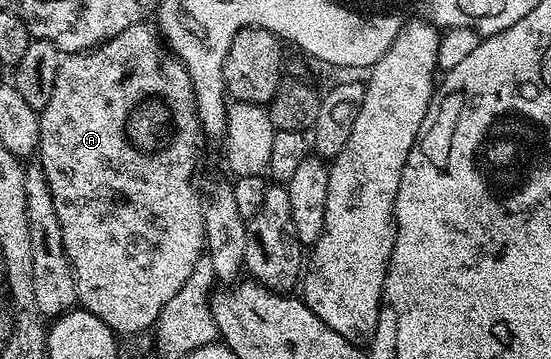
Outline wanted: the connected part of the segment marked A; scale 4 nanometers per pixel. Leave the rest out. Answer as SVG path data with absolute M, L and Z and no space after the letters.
M143 20L135 22L129 28L125 28L125 32L113 36L91 50L84 50L82 54L66 55L57 68L57 84L53 84L53 96L49 96L49 104L39 115L41 136L37 160L43 167L43 175L49 184L49 192L57 208L57 220L61 224L61 240L65 244L67 258L75 272L75 301L119 336L135 334L138 330L150 331L156 325L162 306L180 291L185 280L188 280L190 273L193 272L198 258L205 254L207 240L207 229L203 223L205 202L202 197L199 199L199 190L195 187L195 169L199 166L201 123L195 112L189 72L174 56L167 56L163 62L164 51L161 49L160 39L156 31L152 27L151 31L145 22Z

